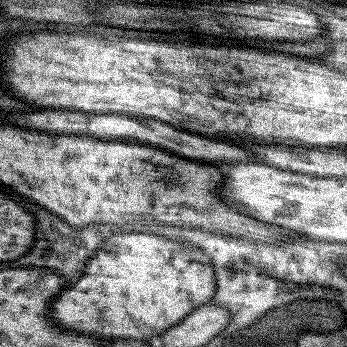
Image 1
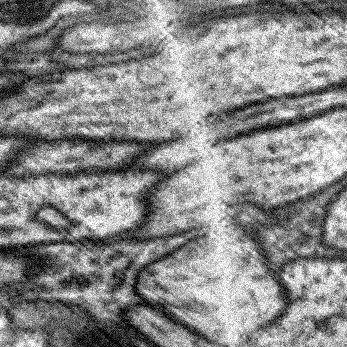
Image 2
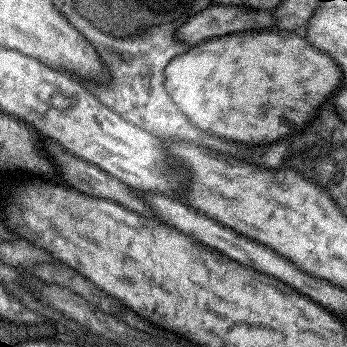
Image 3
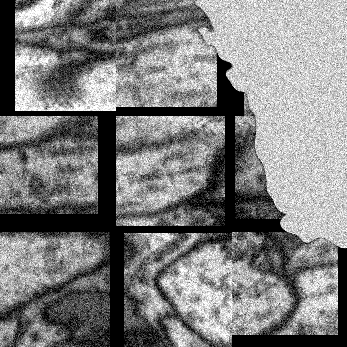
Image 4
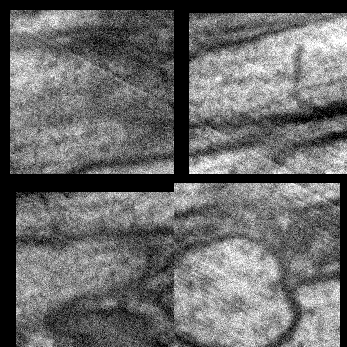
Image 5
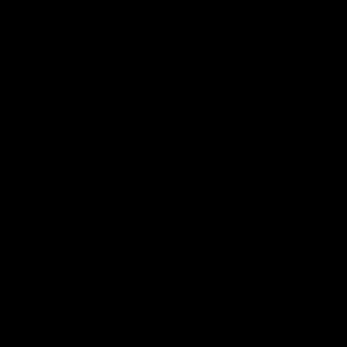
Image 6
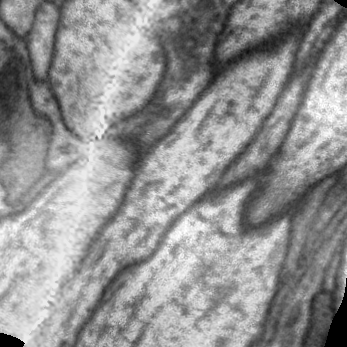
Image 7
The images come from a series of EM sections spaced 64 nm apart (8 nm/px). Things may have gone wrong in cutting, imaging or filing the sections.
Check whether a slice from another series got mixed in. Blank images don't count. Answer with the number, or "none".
none

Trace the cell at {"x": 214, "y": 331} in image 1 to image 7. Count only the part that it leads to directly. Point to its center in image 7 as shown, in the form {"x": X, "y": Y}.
{"x": 40, "y": 41}

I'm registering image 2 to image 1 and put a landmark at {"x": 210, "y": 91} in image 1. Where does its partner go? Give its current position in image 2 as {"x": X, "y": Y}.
{"x": 145, "y": 100}

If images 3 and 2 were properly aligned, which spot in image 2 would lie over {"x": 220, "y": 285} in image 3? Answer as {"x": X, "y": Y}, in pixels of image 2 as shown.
{"x": 257, "y": 73}

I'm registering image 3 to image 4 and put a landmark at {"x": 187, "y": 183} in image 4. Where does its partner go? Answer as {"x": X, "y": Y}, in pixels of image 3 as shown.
{"x": 176, "y": 168}

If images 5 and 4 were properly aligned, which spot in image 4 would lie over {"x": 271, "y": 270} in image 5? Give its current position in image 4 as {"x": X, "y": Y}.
{"x": 275, "y": 257}

